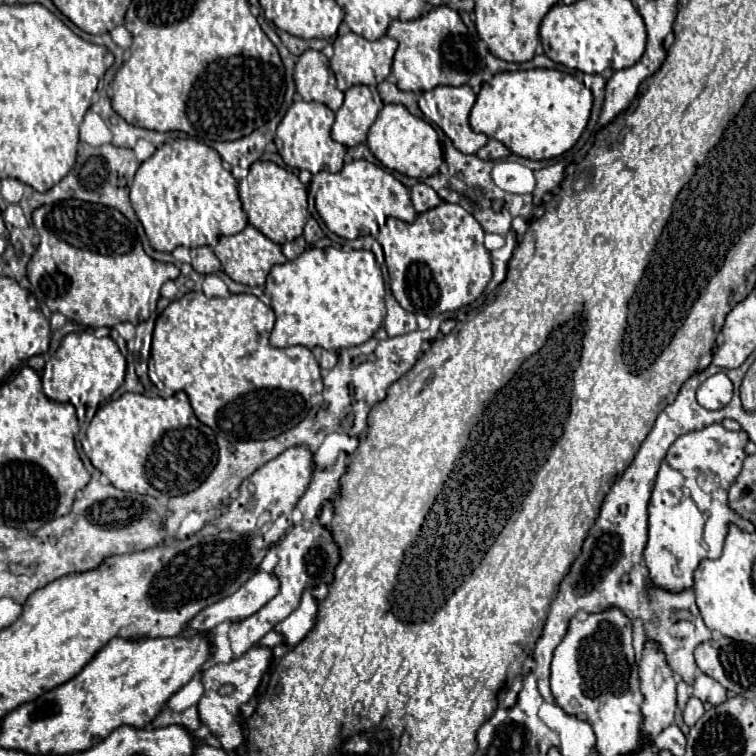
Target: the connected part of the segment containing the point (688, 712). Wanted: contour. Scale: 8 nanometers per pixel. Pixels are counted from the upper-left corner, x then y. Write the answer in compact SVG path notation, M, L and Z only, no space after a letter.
M690 696L684 708L684 722L688 726L694 726L702 714L704 714L704 704L696 696Z

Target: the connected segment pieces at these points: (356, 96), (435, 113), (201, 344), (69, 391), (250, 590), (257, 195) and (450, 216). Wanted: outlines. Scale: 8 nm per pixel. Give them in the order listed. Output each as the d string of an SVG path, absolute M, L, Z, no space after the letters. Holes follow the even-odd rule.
M352 86L344 96L344 104L336 112L336 122L332 126L332 138L348 148L366 142L378 106L374 104L368 86Z
M438 86L434 90L423 93L418 100L418 106L424 118L430 123L440 126L444 130L444 134L452 140L452 144L462 154L476 154L488 142L488 136L474 132L468 124L468 116L474 106L474 100L476 100L476 96L470 86L456 86L456 88L454 86Z
M188 292L182 298L170 302L170 306L156 320L148 376L163 398L171 397L178 391L186 392L196 418L202 424L208 424L224 440L236 442L276 438L306 418L312 408L312 398L322 392L322 376L310 348L270 346L268 338L272 326L272 308L252 294L206 298L202 292Z
M70 332L64 336L56 354L46 362L41 374L42 388L48 398L70 402L75 407L80 431L83 433L90 423L88 416L92 416L98 406L122 386L125 372L126 359L112 338L96 338L92 332Z
M256 572L244 586L240 586L228 598L204 608L194 616L190 628L196 632L208 632L224 620L242 620L258 612L280 590L280 582L272 572Z
M258 160L250 166L248 176L238 182L238 193L248 222L258 228L266 238L276 244L284 244L302 236L304 224L310 217L308 191L292 170L286 170L274 162Z
M442 202L440 206L418 214L412 224L396 220L396 218L388 218L378 236L378 242L384 248L392 294L398 300L398 304L412 314L426 314L428 318L432 318L444 312L458 310L474 302L484 292L486 284L492 278L490 252L484 248L484 230L476 222L476 218L470 212L466 212L460 204ZM436 218L440 218L442 230L432 230L432 224Z

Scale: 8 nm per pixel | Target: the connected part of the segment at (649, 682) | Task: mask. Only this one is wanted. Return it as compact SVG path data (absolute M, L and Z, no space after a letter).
M646 640L642 658L640 658L640 680L642 680L642 694L644 694L644 704L642 704L642 714L644 718L644 742L650 746L654 738L674 720L674 710L676 710L676 680L672 676L672 670L668 666L668 660L654 640Z

